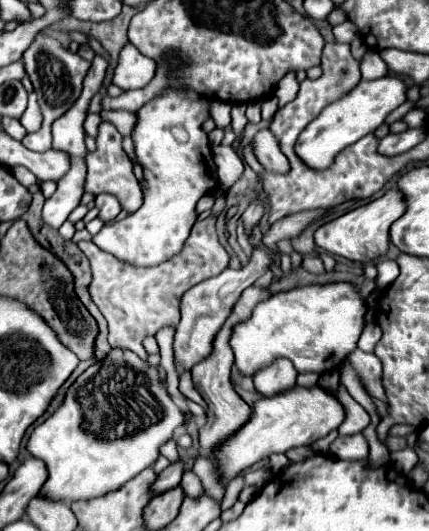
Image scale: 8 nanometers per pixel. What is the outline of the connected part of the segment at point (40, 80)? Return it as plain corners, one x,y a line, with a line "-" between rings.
43,31
35,35
33,43
27,47
27,51
23,53
23,63
25,63
25,71
35,87
35,93
39,97
39,107
43,113
43,125
37,133
29,133
23,137
23,145
31,151
47,151
51,149
51,123
55,119
59,119
65,111
69,111
69,107
79,99
81,95
81,83
91,67
89,61
85,61
83,57
79,57
77,53
71,53
69,49
65,49
57,39
45,35

